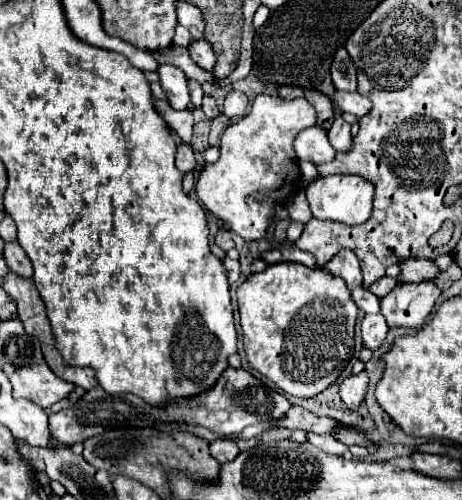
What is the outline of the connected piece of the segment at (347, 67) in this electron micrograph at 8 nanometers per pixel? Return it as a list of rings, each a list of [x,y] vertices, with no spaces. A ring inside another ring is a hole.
[[[341,47],[335,53],[335,59],[331,63],[331,77],[337,89],[343,91],[357,91],[357,77],[355,77],[355,65],[349,57],[349,53]]]

